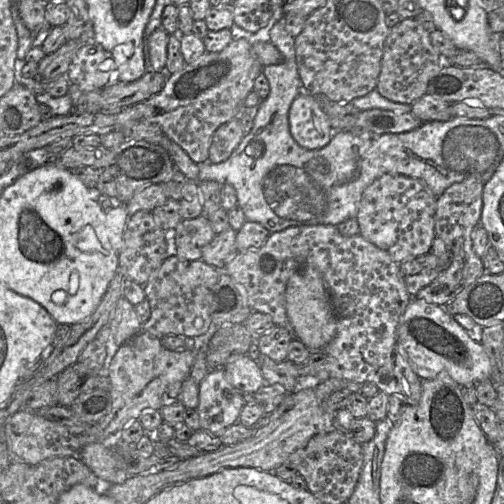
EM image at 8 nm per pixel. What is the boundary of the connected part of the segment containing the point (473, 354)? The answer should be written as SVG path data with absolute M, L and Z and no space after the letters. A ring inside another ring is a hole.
M412 297L400 319L397 341L401 354L422 380L448 374L459 385L471 386L491 379L491 363L484 347L455 321L444 306Z

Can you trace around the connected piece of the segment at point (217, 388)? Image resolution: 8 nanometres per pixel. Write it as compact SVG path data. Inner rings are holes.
M223 368L209 370L198 385L201 429L217 433L239 421L245 400L242 392L227 381Z

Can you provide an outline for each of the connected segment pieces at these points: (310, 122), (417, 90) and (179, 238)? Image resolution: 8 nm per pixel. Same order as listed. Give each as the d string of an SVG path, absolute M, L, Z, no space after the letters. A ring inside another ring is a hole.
M305 91L301 92L291 104L289 126L294 140L308 150L325 147L334 133L327 114L314 96Z
M414 18L403 19L390 28L385 40L376 89L392 102L411 105L427 93L429 82L444 64L444 59L431 43L430 32Z
M200 215L194 219L182 219L173 231L166 232L170 234L170 238L168 238L168 256L176 255L181 259L189 261L201 260L203 248L208 245L216 235L205 215Z

